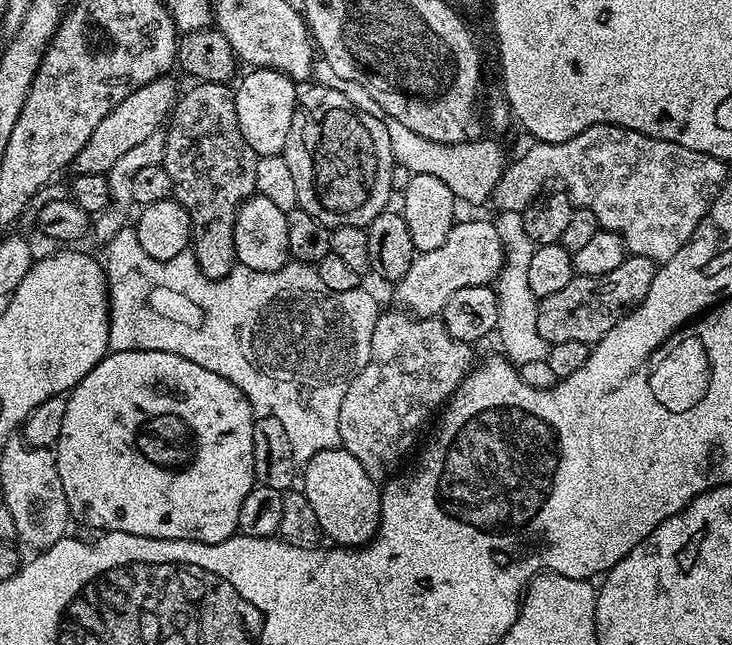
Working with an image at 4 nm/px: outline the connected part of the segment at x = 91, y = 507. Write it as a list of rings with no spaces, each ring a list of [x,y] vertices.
[[[109,351],[108,355],[98,362],[98,366],[94,366],[94,370],[90,370],[90,374],[86,374],[86,378],[82,378],[82,382],[72,389],[70,395],[67,397],[67,402],[66,414],[62,418],[62,434],[54,445],[54,451],[56,454],[58,474],[62,478],[62,490],[66,490],[68,507],[75,515],[77,512],[86,523],[93,524],[96,528],[104,528],[100,530],[125,532],[126,534],[134,534],[135,536],[145,536],[151,540],[196,540],[199,544],[217,544],[237,535],[236,523],[238,522],[238,510],[242,510],[242,502],[246,498],[246,494],[250,494],[250,490],[256,484],[256,471],[254,470],[254,426],[256,425],[256,420],[254,419],[252,408],[248,405],[248,397],[241,394],[229,380],[222,378],[218,374],[214,374],[210,370],[206,370],[202,366],[198,366],[194,362],[190,362],[186,358],[182,358],[178,354],[170,354],[169,352]]]

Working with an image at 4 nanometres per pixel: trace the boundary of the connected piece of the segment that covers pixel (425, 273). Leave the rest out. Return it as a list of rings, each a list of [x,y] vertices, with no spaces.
[[[464,220],[452,225],[450,234],[438,250],[421,252],[413,260],[410,270],[395,281],[396,300],[403,311],[417,318],[432,318],[443,313],[454,290],[479,284],[491,285],[504,267],[506,251],[496,228],[488,220]]]

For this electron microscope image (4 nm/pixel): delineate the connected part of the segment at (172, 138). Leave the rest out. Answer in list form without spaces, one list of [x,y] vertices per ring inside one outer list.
[[[196,82],[188,93],[177,99],[174,115],[164,141],[164,169],[170,174],[172,196],[190,214],[192,223],[192,243],[190,251],[196,257],[200,269],[212,280],[222,280],[237,267],[236,247],[234,246],[234,226],[241,206],[251,196],[257,195],[258,157],[248,145],[238,126],[236,94],[228,84],[205,84]]]

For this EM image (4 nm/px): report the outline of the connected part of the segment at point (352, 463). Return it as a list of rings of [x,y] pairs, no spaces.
[[[342,446],[339,448],[331,448],[330,450],[322,450],[318,454],[314,454],[314,458],[310,458],[303,465],[302,484],[303,480],[304,485],[302,485],[302,491],[304,497],[308,499],[310,506],[314,509],[321,533],[327,539],[329,536],[332,539],[329,541],[333,545],[363,546],[375,537],[378,526],[380,525],[381,489],[378,487],[374,477],[366,474],[366,470],[362,470],[362,462],[358,462],[358,458],[354,458],[354,454],[350,454]]]

